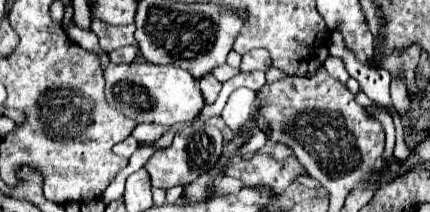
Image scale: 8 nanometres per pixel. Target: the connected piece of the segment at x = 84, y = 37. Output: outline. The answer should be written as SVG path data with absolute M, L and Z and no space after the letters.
M71 22L71 26L67 28L67 34L69 34L69 38L75 40L79 46L83 46L83 48L87 48L87 50L99 54L101 66L105 68L105 64L107 64L107 54L101 50L101 46L99 46L97 36L93 34L93 30L83 30L83 28L79 28L75 22Z

